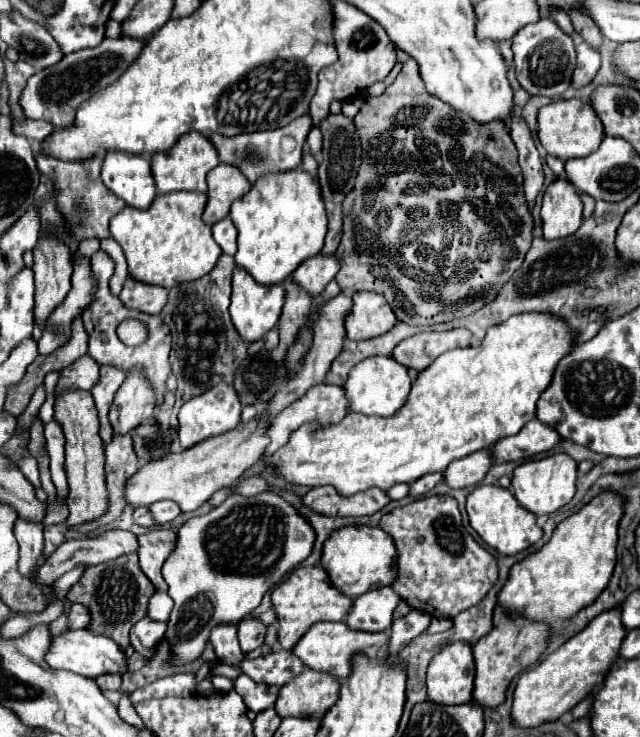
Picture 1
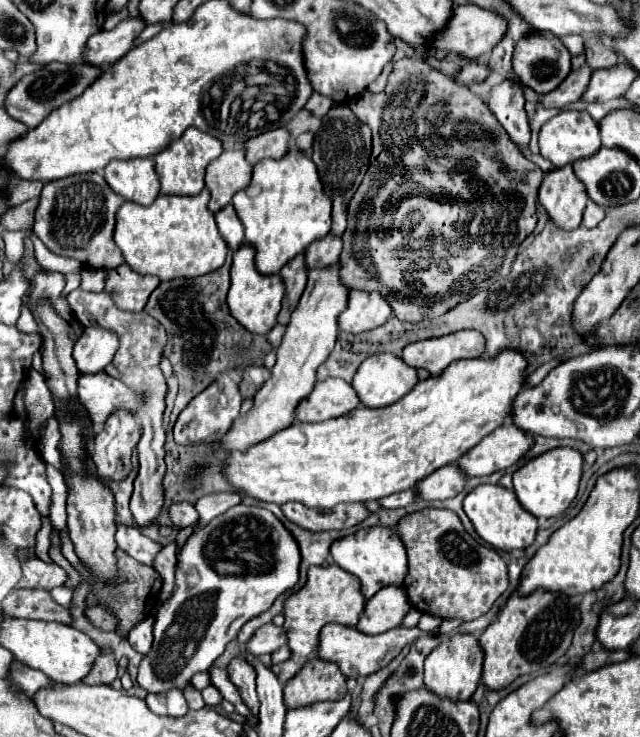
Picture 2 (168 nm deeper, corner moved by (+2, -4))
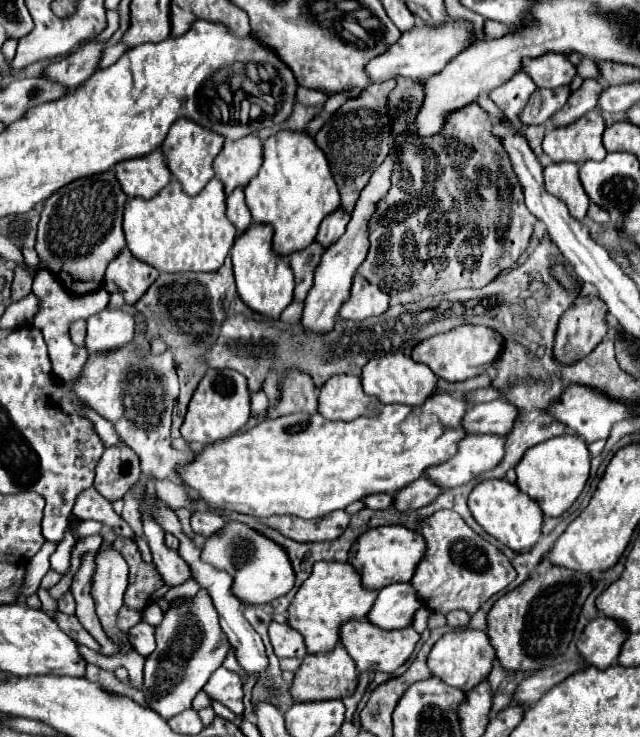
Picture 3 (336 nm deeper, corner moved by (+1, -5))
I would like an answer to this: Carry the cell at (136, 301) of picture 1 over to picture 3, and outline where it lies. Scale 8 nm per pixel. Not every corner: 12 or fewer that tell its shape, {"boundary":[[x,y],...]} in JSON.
{"boundary":[[127,248],[109,262],[103,288],[135,304],[159,272]]}

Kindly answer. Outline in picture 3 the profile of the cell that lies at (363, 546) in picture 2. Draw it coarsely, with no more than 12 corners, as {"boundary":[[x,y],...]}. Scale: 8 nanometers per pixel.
{"boundary":[[405,526],[367,530],[349,562],[365,588],[409,582],[425,538]]}

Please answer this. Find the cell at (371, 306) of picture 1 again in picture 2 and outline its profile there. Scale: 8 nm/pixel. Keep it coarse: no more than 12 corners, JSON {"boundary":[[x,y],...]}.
{"boundary":[[350,291],[340,329],[364,333],[392,317],[378,291]]}

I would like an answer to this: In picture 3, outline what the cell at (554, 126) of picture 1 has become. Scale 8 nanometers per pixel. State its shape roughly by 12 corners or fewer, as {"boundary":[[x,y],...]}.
{"boundary":[[595,108],[545,134],[553,162],[603,160],[605,120]]}

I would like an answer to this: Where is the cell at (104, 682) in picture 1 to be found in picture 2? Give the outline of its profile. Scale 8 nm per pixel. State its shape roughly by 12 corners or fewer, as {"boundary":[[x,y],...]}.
{"boundary":[[110,651],[82,681],[88,685],[110,685],[116,679],[116,661]]}

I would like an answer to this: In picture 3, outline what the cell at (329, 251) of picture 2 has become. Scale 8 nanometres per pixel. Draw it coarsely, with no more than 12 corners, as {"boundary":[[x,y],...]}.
{"boundary":[[339,206],[319,228],[325,248],[343,236],[351,214]]}

